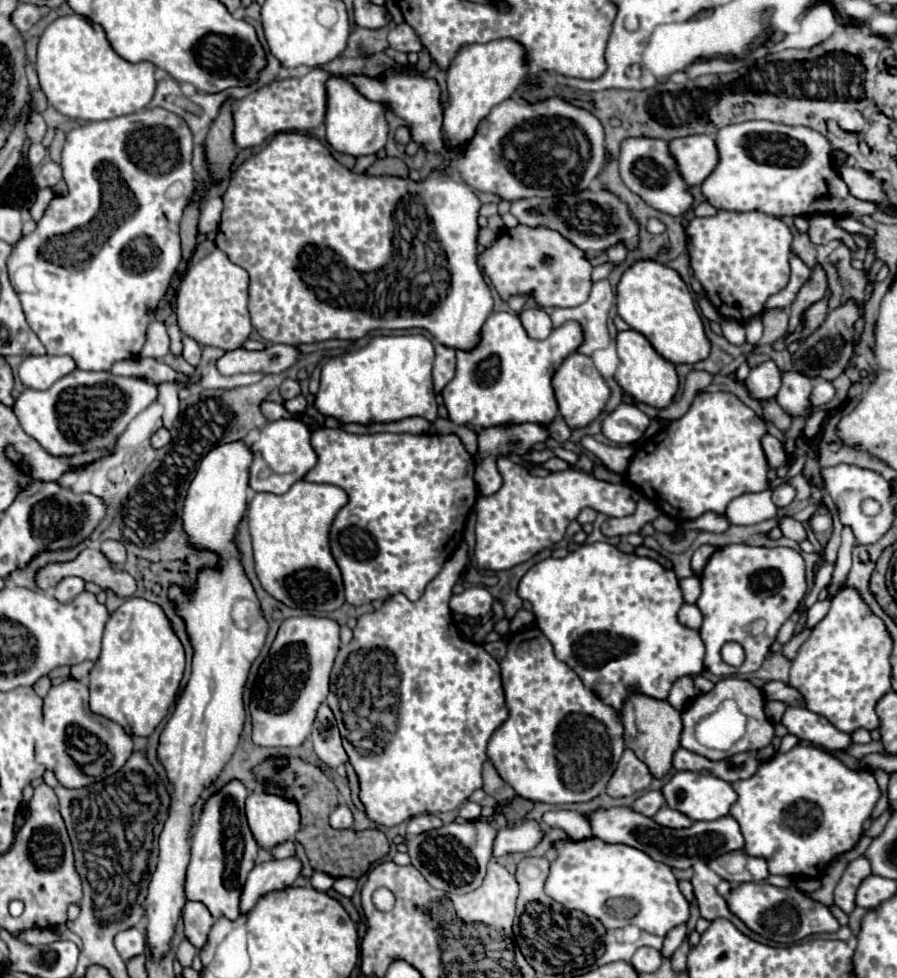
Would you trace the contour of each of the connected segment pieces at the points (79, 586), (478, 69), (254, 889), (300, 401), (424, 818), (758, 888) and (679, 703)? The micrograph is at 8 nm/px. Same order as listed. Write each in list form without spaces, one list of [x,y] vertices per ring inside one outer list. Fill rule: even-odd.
[[[65,577],[57,587],[55,587],[55,599],[59,603],[71,603],[81,591],[83,591],[85,581],[79,577]]]
[[[495,39],[489,43],[463,45],[447,71],[447,89],[449,101],[443,117],[443,131],[447,145],[465,145],[477,123],[501,101],[509,99],[515,93],[515,87],[527,75],[527,51],[515,39]]]
[[[297,857],[255,865],[241,893],[241,915],[247,915],[255,907],[261,895],[291,887],[293,881],[299,877],[299,873],[301,873],[301,863]]]
[[[299,395],[291,400],[284,402],[284,407],[291,413],[302,413],[307,406],[307,401],[304,396]]]
[[[417,815],[409,821],[407,825],[407,835],[419,835],[419,833],[425,833],[425,831],[431,831],[431,829],[437,829],[441,827],[441,819],[435,817],[435,815]]]
[[[741,883],[729,891],[725,901],[729,905],[729,911],[737,915],[753,933],[779,945],[791,945],[807,935],[835,933],[839,929],[837,919],[823,903],[803,895],[793,887],[783,889],[769,883]]]
[[[679,677],[671,691],[669,691],[669,697],[667,701],[677,709],[677,711],[683,711],[693,699],[695,699],[695,687],[693,687],[693,679],[691,677]]]

